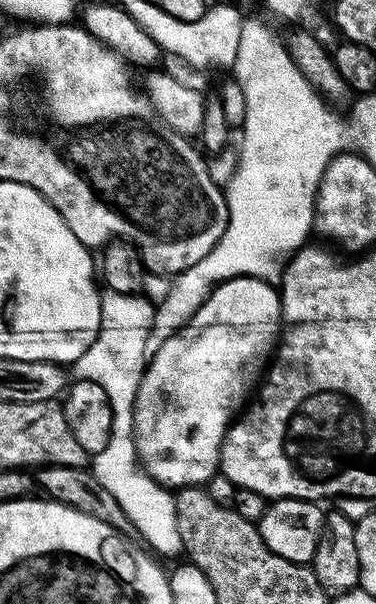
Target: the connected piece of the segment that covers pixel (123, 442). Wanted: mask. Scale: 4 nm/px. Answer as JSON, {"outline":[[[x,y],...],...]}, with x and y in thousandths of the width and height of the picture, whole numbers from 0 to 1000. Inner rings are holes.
{"outline":[[[298,480],[271,487],[269,543],[258,546],[258,558],[237,570],[237,576],[191,603],[189,621],[194,614],[197,629],[229,627],[274,642],[301,679],[298,717],[290,719],[285,737],[255,748],[253,767],[242,770],[255,795],[306,821],[340,859],[354,864],[356,877],[375,882],[388,892],[383,897],[420,921],[479,921],[487,907],[476,889],[468,825],[452,811],[388,786],[364,757],[356,724],[356,664],[391,606],[391,558],[407,541],[412,513],[410,503],[396,503],[380,490],[375,485],[332,487]]]}

